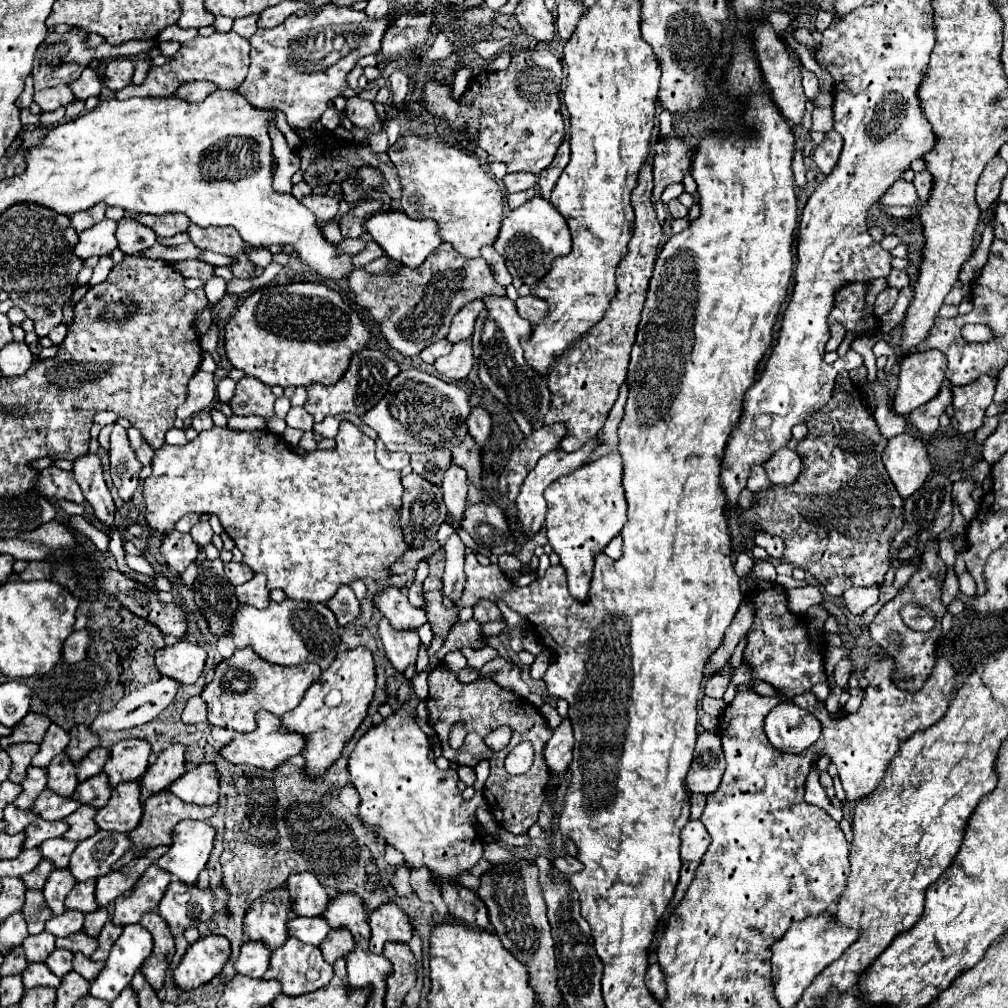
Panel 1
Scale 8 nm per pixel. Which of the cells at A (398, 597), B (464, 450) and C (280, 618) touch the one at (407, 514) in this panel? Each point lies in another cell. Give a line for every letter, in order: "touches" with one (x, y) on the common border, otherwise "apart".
A: apart
B: apart
C: apart

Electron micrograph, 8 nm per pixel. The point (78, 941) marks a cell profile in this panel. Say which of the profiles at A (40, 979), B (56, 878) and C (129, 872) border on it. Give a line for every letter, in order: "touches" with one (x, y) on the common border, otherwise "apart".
A: apart
B: apart
C: apart

